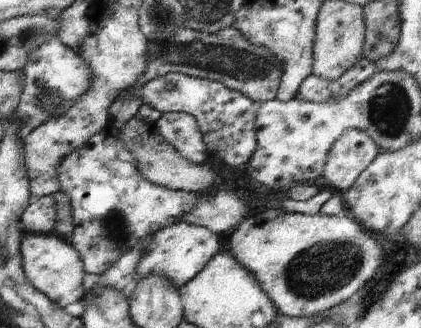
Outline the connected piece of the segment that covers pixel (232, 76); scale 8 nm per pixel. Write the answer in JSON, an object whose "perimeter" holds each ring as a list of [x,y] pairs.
{"perimeter":[[[182,27],[165,41],[149,41],[148,51],[145,72],[130,89],[123,91],[109,108],[109,124],[113,124],[119,130],[123,129],[131,118],[137,116],[143,105],[142,99],[135,91],[168,73],[182,73],[189,77],[221,82],[229,89],[241,92],[257,103],[275,99],[281,83],[282,61],[269,49],[246,40],[234,27],[219,30],[216,34],[206,34]]]}

